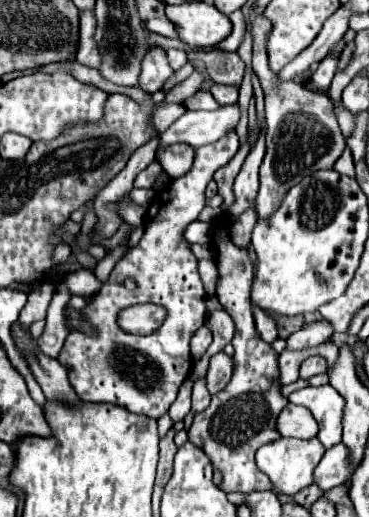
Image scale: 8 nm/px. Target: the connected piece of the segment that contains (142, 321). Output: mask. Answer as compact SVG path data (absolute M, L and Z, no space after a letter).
M146 303L146 305L132 305L126 307L122 313L118 313L118 325L136 335L148 335L156 331L166 317L166 309Z

